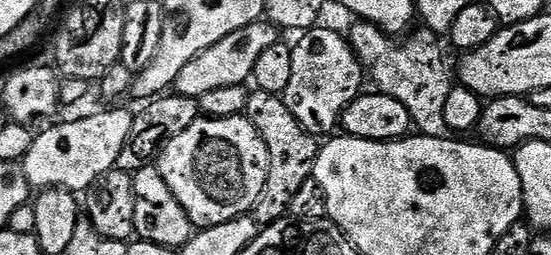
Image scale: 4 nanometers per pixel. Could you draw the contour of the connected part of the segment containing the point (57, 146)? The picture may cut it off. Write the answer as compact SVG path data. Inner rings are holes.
M107 107L104 113L63 121L60 125L49 126L43 134L40 132L33 147L29 147L29 155L25 155L21 162L32 190L70 189L79 195L90 189L98 177L116 168L135 122L135 113L115 108L119 107Z

